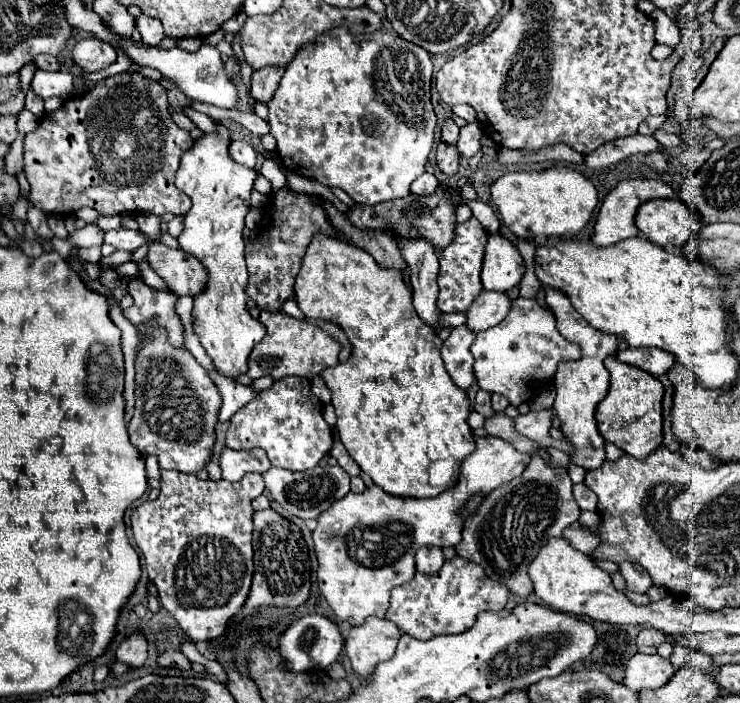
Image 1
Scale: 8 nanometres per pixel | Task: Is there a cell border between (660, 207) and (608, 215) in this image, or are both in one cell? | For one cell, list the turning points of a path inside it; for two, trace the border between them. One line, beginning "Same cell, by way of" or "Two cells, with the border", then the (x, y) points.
Two cells, with the border (639, 234), (639, 229), (635, 224), (635, 214), (637, 214), (639, 206), (643, 205), (643, 202), (655, 200), (655, 198), (672, 200), (679, 197)

